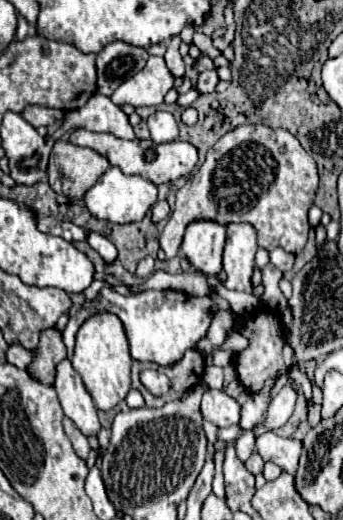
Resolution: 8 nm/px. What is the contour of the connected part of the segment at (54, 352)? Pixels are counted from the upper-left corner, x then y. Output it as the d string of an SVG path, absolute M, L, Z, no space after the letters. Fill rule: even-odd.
M53 329L41 331L41 339L37 345L37 351L33 355L33 363L29 365L29 375L45 385L53 385L53 373L59 361L63 361L65 355L65 345L61 339L61 333Z

